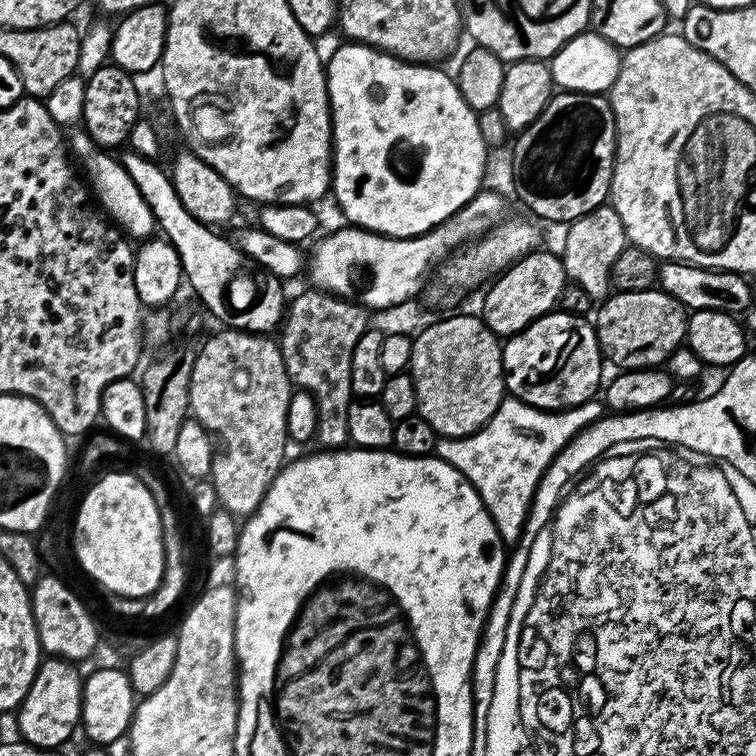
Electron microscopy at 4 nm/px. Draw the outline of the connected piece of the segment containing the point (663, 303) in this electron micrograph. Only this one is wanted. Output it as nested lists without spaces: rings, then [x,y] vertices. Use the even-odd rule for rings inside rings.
[[[652,288],[638,292],[617,291],[616,296],[609,295],[609,300],[595,309],[594,327],[603,359],[617,364],[617,369],[660,368],[685,343],[689,309],[671,291],[656,291]]]

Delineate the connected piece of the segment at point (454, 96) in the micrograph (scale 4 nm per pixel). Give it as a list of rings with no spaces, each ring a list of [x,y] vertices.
[[[344,42],[344,45],[326,60],[326,79],[328,81],[328,103],[332,117],[331,137],[331,177],[330,192],[336,195],[344,216],[349,225],[364,228],[367,232],[379,232],[381,236],[391,236],[398,239],[419,237],[445,222],[451,221],[459,208],[464,208],[475,201],[477,193],[481,191],[480,183],[484,180],[484,167],[488,164],[488,149],[482,142],[482,134],[478,130],[476,117],[478,113],[462,98],[460,87],[456,85],[451,75],[439,72],[439,67],[429,66],[419,62],[402,60],[392,56],[389,52],[381,52],[378,48],[371,48],[368,44]]]

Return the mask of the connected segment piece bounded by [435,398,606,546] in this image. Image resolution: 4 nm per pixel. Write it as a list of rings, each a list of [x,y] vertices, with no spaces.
[[[506,398],[496,413],[472,435],[437,439],[435,455],[454,466],[454,470],[461,472],[472,483],[500,531],[501,540],[505,545],[512,546],[526,532],[530,501],[554,457],[582,429],[605,415],[605,405],[601,401],[600,405],[598,401],[593,398],[572,408],[549,410]]]

